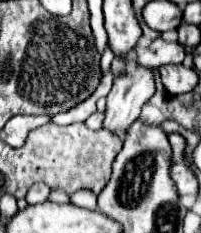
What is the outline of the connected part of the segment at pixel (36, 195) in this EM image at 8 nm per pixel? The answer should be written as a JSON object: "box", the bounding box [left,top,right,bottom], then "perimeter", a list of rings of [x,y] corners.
{"box":[25,183,49,205],"perimeter":[[[37,183],[37,185],[29,187],[29,191],[25,195],[25,201],[29,205],[37,205],[41,201],[47,201],[47,197],[49,197],[49,187],[45,183]]]}

